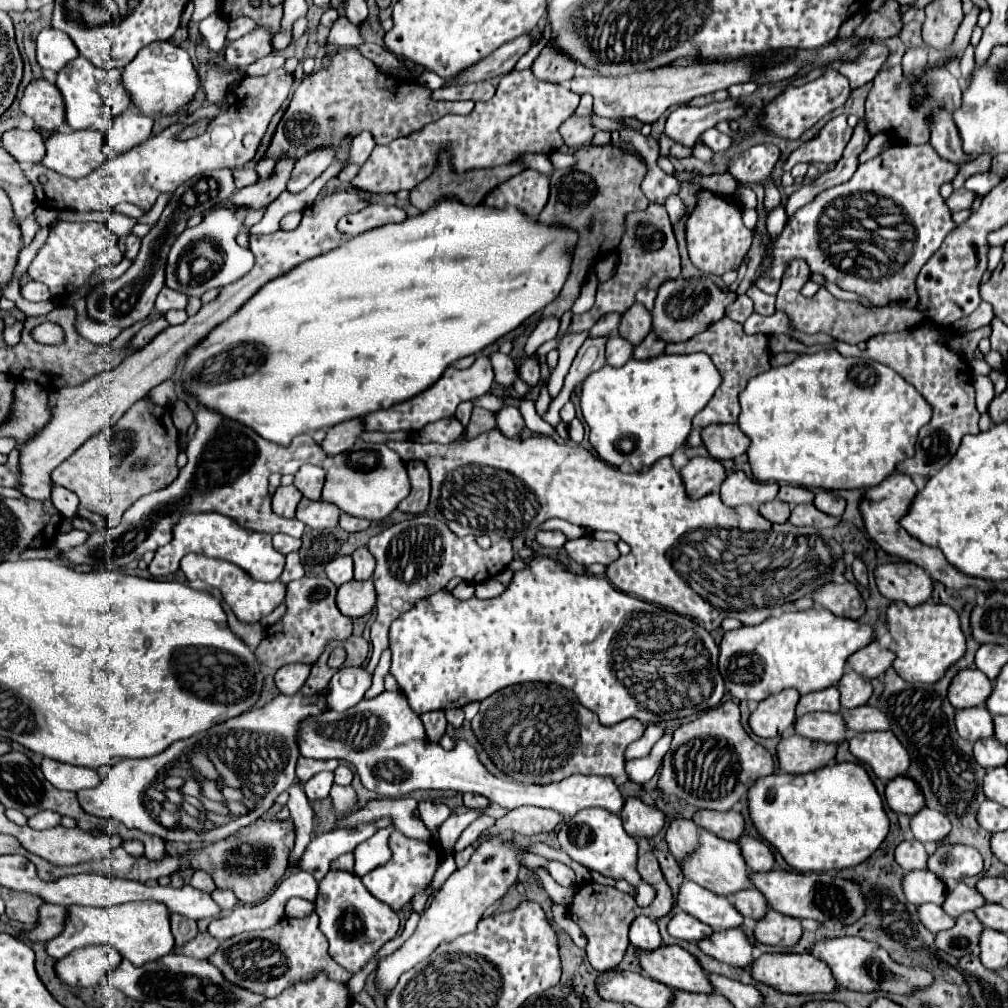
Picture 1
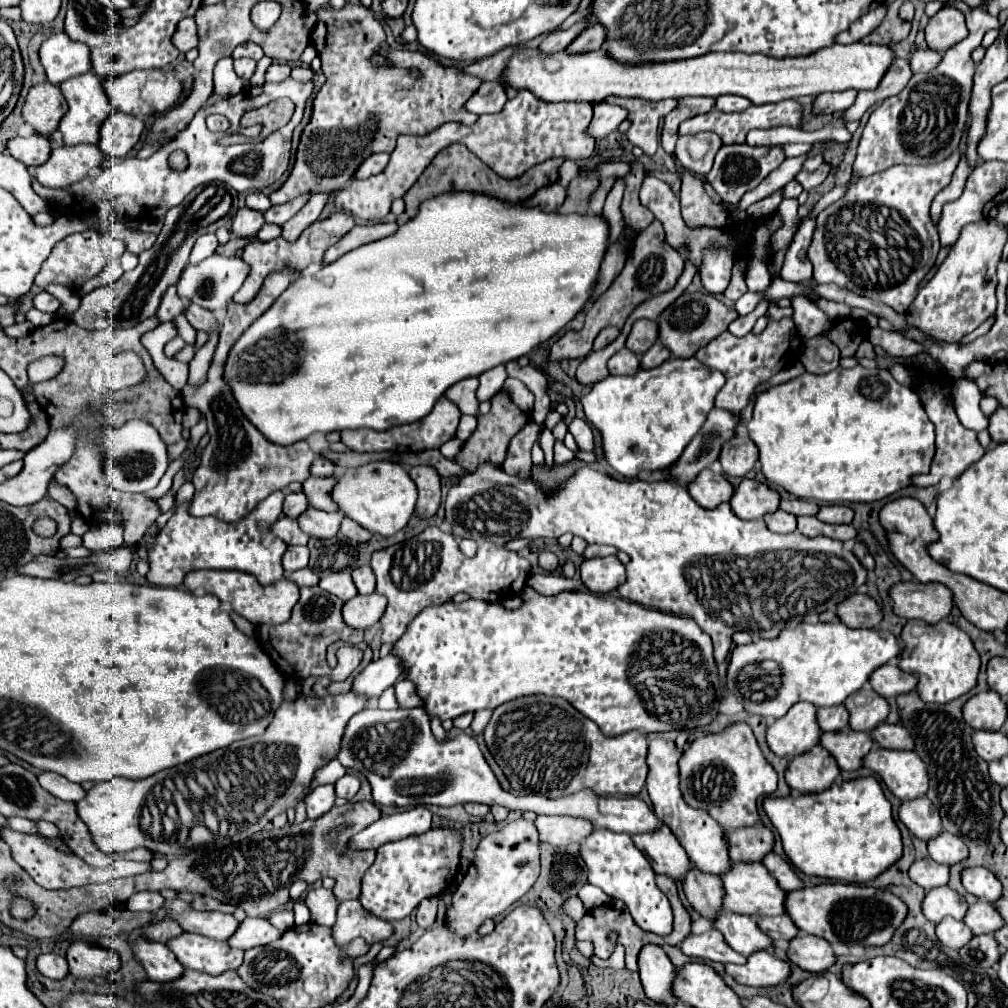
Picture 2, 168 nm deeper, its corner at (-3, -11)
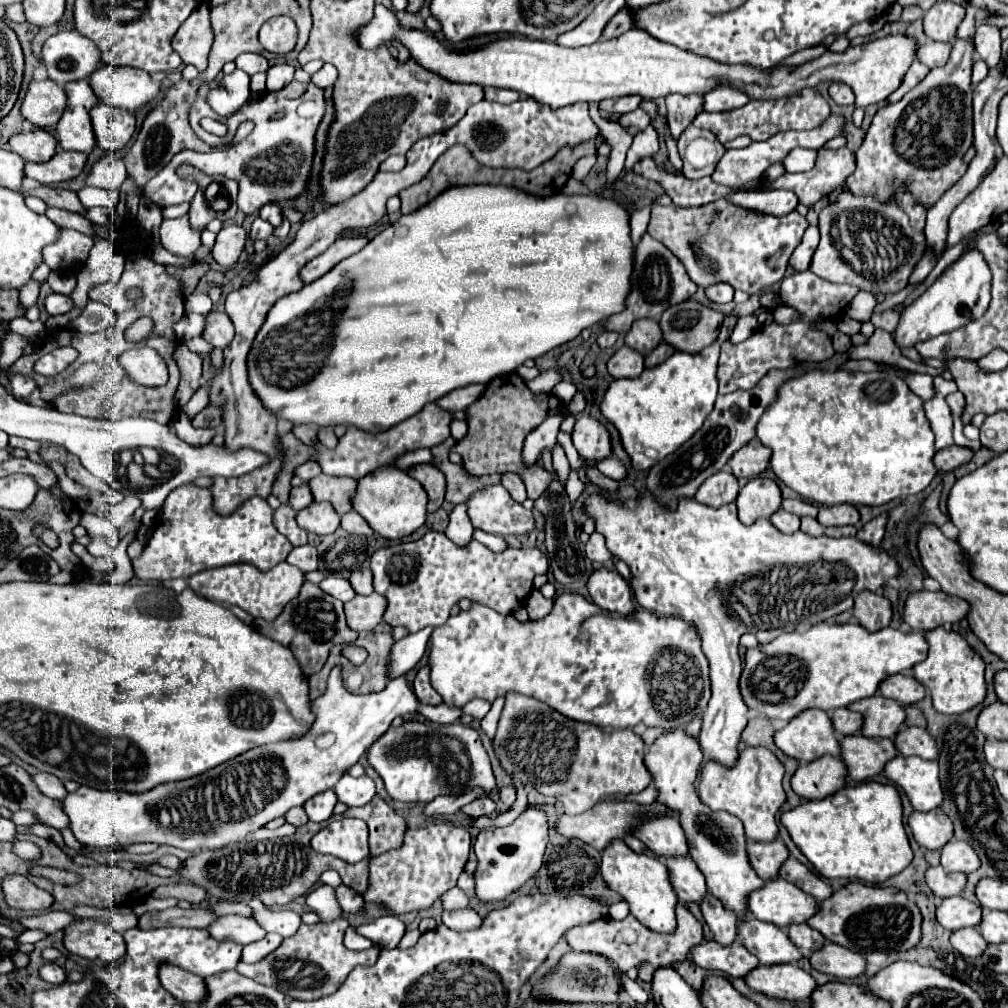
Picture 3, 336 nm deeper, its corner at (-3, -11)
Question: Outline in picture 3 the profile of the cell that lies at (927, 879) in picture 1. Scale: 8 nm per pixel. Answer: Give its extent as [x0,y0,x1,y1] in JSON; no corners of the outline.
[936,896,982,930]

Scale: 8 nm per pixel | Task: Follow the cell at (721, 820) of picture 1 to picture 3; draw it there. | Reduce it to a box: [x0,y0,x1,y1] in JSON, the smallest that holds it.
[746,840,788,878]

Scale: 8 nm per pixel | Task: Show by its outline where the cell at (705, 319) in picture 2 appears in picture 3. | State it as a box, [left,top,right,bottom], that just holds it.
[660,300,722,354]

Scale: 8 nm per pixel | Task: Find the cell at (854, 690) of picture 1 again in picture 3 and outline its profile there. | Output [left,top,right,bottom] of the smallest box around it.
[848,694,906,738]

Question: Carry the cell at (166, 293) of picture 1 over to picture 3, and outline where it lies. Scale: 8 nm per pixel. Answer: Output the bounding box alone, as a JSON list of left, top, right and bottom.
[202,310,234,348]

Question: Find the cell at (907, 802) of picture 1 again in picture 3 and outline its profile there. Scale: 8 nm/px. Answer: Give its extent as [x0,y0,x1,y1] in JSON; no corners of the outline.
[908,808,952,850]

